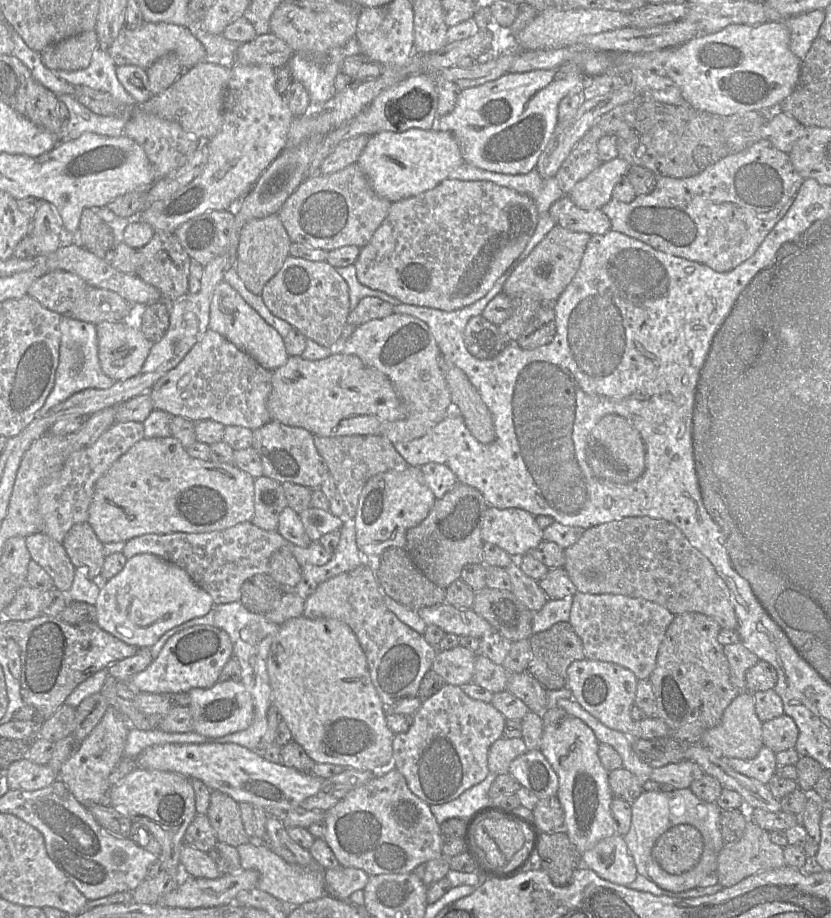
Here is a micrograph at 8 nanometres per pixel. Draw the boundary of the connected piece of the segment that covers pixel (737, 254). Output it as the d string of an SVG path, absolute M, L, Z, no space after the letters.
M762 139L739 153L730 154L718 160L694 176L686 178L664 176L657 177L656 186L649 194L637 195L630 203L624 203L615 199L611 199L601 208L601 210L609 217L611 222L611 230L640 240L655 250L690 261L702 263L717 272L727 272L734 269L755 252L755 250L772 230L775 224L785 215L793 200L795 199L795 196L803 180L804 179L801 177L801 175L799 175L798 172L794 169L789 155L776 149L768 139Z

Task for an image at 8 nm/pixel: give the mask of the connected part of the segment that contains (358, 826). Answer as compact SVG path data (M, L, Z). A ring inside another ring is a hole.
M392 764L325 811L324 822L326 833L323 839L333 851L340 866L362 869L369 876L411 873L422 863L445 857L441 848L440 825L429 805L412 793L403 775Z

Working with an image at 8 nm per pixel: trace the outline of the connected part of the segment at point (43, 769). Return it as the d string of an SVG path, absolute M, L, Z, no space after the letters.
M27 758L10 764L5 775L10 789L23 791L45 788L59 779L59 773L56 773L48 764L36 764Z

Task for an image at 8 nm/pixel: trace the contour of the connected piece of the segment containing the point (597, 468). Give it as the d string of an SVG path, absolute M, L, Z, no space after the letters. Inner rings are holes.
M603 416L591 430L586 444L587 461L599 479L627 484L636 481L645 471L645 446L639 432L624 417Z

